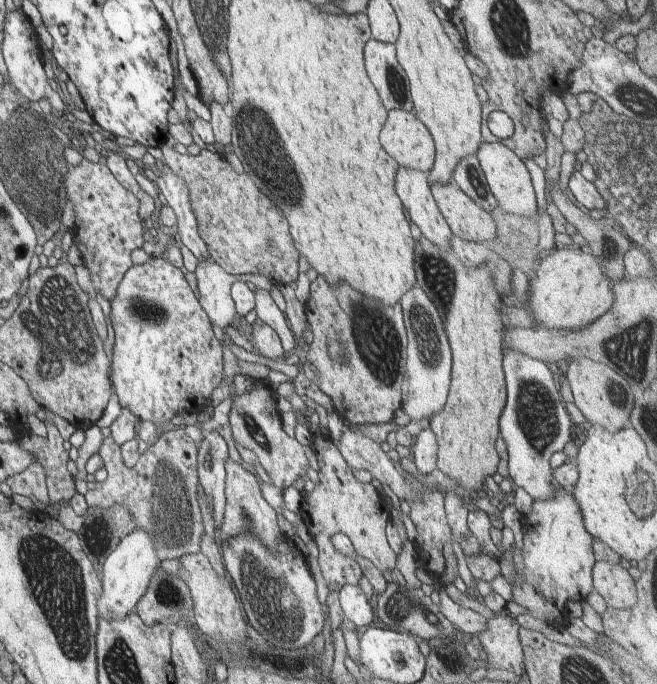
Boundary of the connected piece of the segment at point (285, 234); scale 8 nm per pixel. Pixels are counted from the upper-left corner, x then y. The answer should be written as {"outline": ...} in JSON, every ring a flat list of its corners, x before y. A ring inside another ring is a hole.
{"outline":[[165,143,161,150,170,170,179,176,188,187,192,212,198,223,200,238,206,243,209,256,216,261,229,275,262,274,276,285,289,285,298,278,299,250,295,247,289,222,284,213,273,200,254,184,248,173,238,174,226,161,226,157,207,148,200,149,196,156,181,155,172,146]]}

